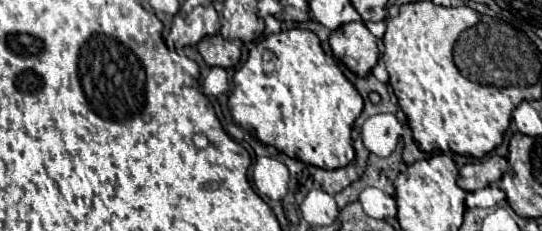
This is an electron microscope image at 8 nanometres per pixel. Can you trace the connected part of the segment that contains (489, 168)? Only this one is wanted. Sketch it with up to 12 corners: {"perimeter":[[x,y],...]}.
{"perimeter":[[493,155],[462,167],[457,185],[465,191],[499,181],[507,159]]}

